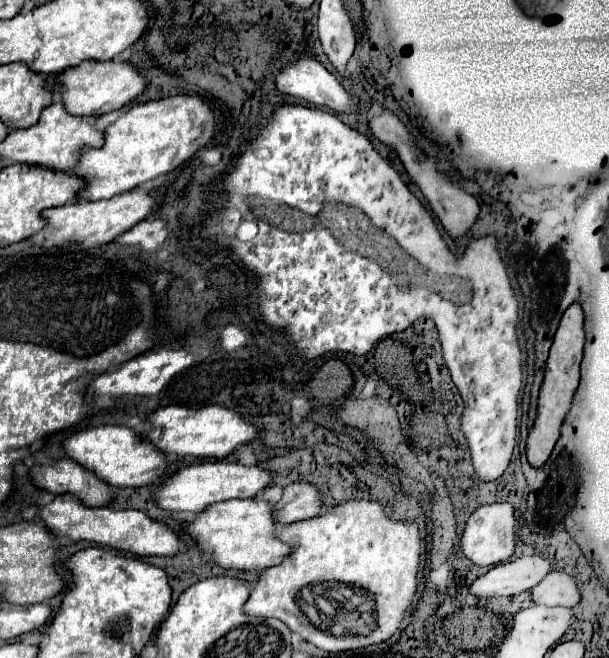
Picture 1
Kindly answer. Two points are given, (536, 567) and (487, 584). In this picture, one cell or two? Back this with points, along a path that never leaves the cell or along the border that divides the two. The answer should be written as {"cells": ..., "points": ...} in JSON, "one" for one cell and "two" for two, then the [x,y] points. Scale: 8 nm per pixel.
{"cells":"one","points":[[512,580]]}

